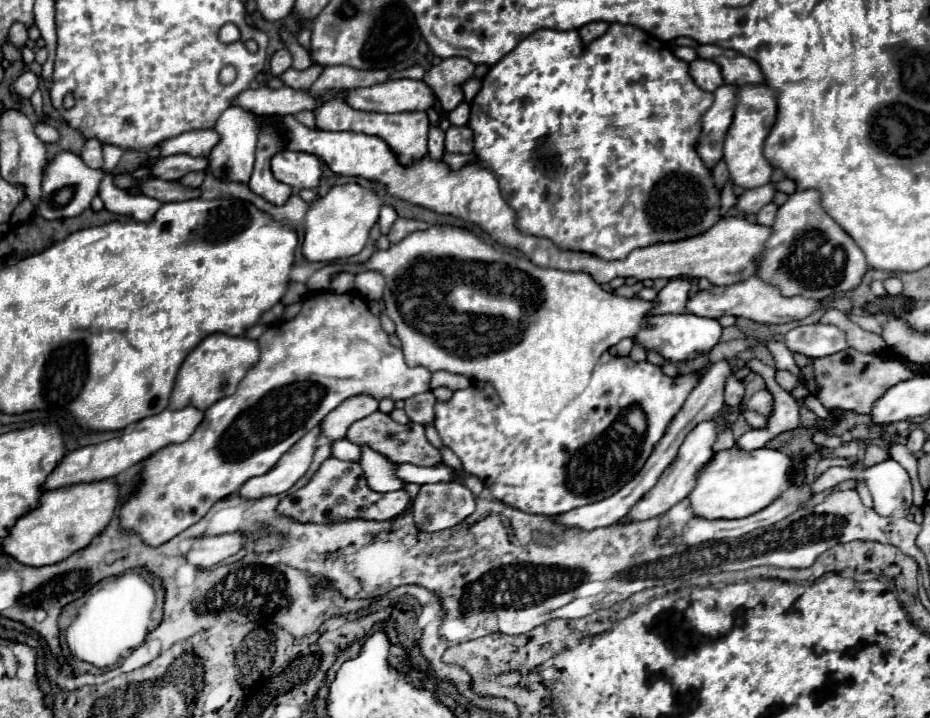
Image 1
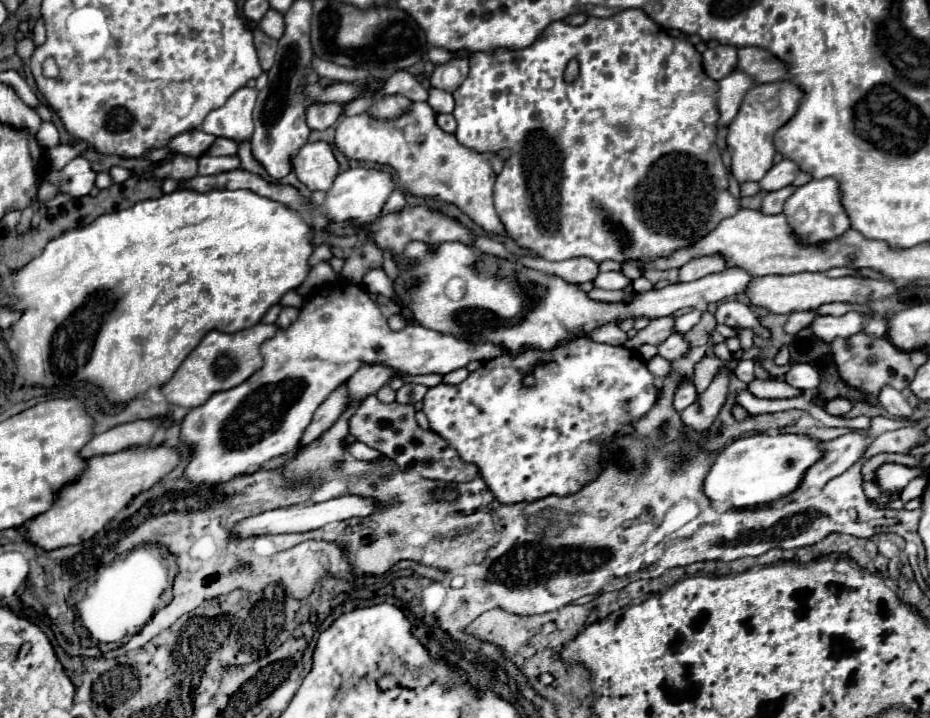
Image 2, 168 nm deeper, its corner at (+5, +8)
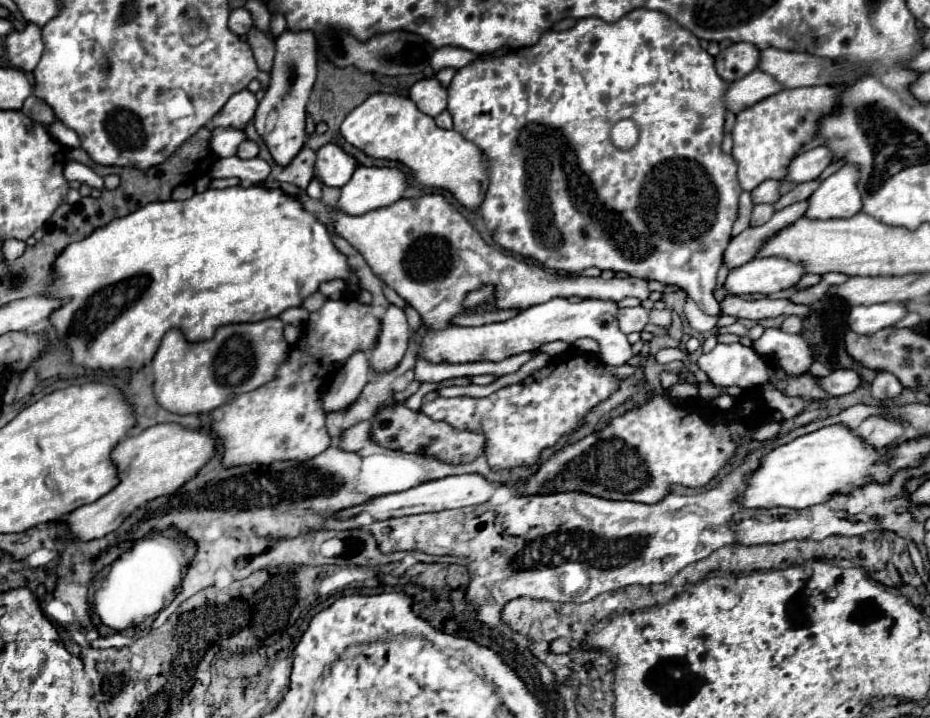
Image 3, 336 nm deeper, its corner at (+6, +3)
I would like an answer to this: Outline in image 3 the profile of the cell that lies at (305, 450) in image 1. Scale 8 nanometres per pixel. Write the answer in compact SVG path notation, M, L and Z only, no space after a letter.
M357 351L345 361L345 365L333 375L329 389L323 397L323 409L325 411L339 411L351 403L357 401L363 387L369 381L371 365L369 365L369 353Z

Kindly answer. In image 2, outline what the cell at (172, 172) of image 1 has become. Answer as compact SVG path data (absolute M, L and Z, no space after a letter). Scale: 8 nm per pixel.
M216 138L214 144L204 152L208 156L228 156L228 154L236 154L238 144L228 140L228 138Z

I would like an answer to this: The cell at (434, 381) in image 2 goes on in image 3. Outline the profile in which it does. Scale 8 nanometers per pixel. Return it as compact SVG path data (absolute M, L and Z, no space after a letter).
M389 305L383 315L383 329L375 349L369 353L369 363L378 373L394 369L407 351L411 329L403 309Z

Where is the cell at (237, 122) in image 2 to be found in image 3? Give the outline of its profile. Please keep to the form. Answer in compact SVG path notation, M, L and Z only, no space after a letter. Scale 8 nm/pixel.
M243 89L235 93L225 107L211 119L215 127L243 127L249 119L253 119L253 113L257 109L257 99L249 89Z

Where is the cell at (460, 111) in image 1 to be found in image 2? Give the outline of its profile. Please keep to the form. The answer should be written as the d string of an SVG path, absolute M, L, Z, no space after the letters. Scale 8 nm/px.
M432 88L430 96L428 96L428 104L434 108L434 112L438 114L452 114L454 112L454 98L450 92Z

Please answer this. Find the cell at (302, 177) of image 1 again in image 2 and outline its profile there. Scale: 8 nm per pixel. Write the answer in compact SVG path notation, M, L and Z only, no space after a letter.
M306 142L290 162L298 180L312 192L328 190L338 174L338 162L328 142Z

